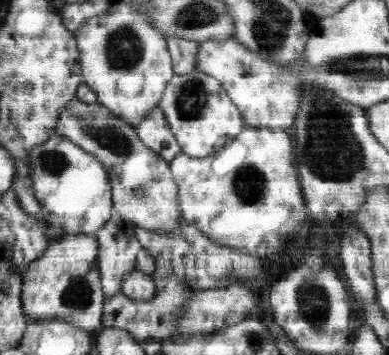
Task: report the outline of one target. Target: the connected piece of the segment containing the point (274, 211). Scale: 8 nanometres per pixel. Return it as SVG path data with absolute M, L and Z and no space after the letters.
M246 126L233 139L223 145L221 149L214 152L210 157L205 158L191 158L183 152L175 155L170 162L170 169L174 181L178 186L179 208L181 209L184 222L195 225L205 236L208 236L213 241L221 245L225 245L232 249L247 252L249 255L259 257L260 259L281 257L281 240L285 234L295 234L296 231L302 233L305 226L309 222L309 214L306 210L305 199L303 198L303 191L301 182L299 182L299 175L295 169L295 161L293 155L293 138L288 132L273 132L270 128L258 128Z

